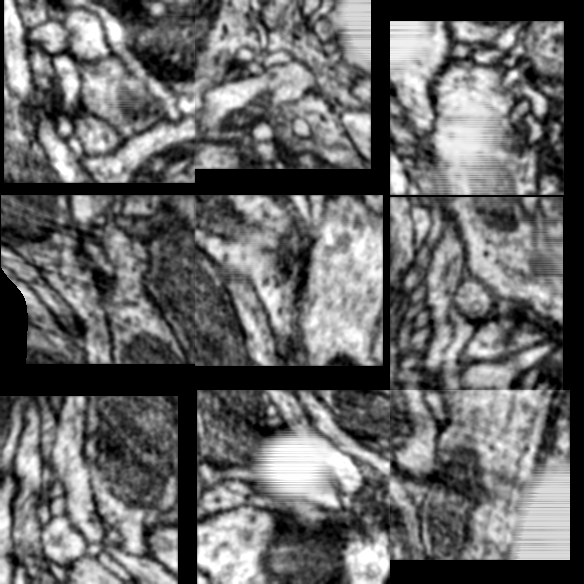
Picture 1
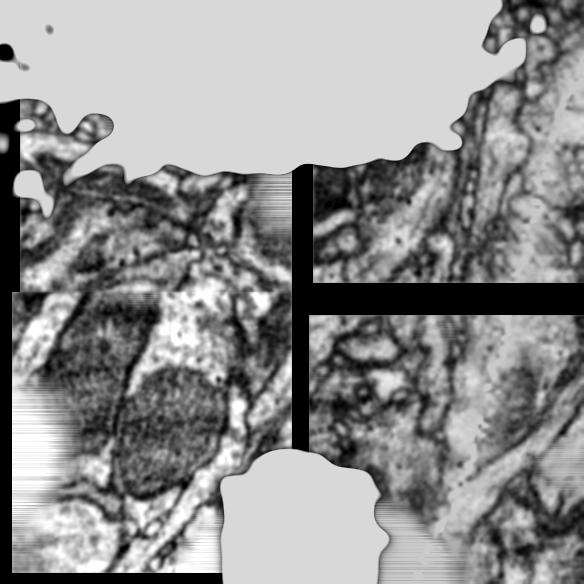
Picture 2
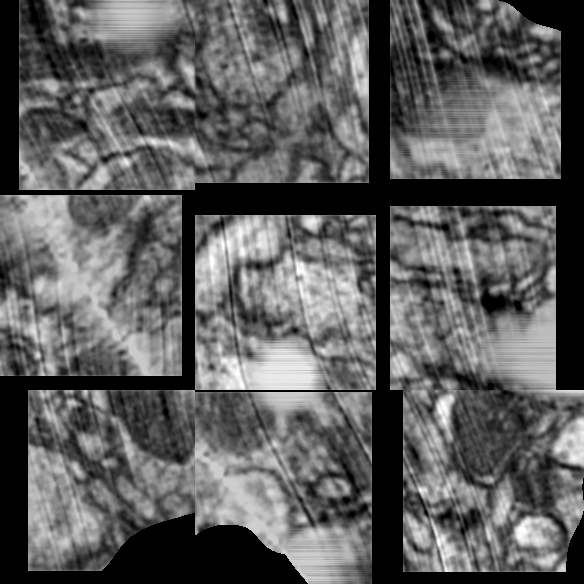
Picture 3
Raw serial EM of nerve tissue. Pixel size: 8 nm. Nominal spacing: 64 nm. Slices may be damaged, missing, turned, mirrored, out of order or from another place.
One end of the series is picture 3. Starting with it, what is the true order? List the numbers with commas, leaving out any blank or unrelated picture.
3, 2, 1

